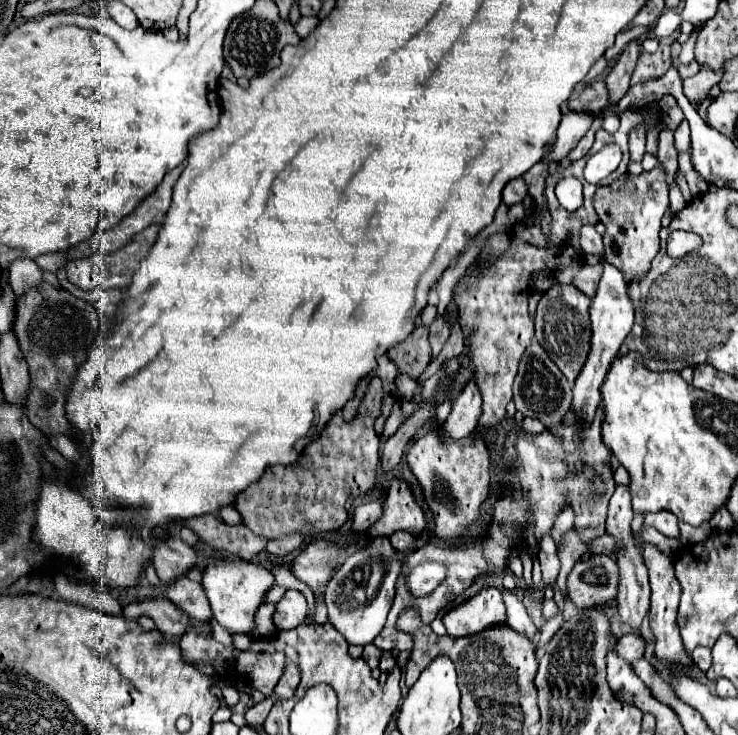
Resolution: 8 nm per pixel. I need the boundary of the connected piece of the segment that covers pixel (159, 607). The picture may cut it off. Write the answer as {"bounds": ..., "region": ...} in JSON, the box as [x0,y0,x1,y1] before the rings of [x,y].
{"bounds":[121,599,189,641],"region":[[[145,599],[141,603],[129,603],[121,613],[129,621],[137,621],[143,615],[151,617],[155,627],[165,631],[171,641],[179,641],[179,637],[185,633],[185,625],[189,625],[189,617],[167,599]]]}

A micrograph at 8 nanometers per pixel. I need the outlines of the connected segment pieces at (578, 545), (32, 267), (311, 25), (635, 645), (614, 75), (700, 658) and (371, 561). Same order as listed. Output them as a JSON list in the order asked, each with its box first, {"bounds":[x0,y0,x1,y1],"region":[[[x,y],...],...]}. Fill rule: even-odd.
[{"bounds":[556,529,589,593],"region":[[[571,529],[565,533],[563,537],[563,545],[559,545],[559,561],[561,561],[561,571],[559,571],[559,577],[557,577],[556,585],[563,593],[565,593],[565,577],[569,573],[569,569],[573,567],[573,561],[577,561],[583,553],[587,553],[589,549],[589,543],[585,543],[583,539],[579,539],[577,531]]]},{"bounds":[11,259,45,303],"region":[[[17,259],[11,263],[11,289],[15,293],[15,303],[25,295],[27,289],[39,287],[45,275],[45,269],[39,267],[33,259]]]},{"bounds":[295,17,319,39],"region":[[[301,17],[301,21],[297,23],[295,31],[297,31],[297,35],[299,35],[301,39],[305,39],[305,35],[309,35],[309,33],[317,27],[317,23],[319,23],[317,17]]]},{"bounds":[615,633,645,663],"region":[[[627,633],[627,635],[619,637],[617,643],[615,643],[615,653],[621,659],[625,659],[627,663],[633,663],[633,661],[641,659],[643,651],[645,651],[645,641],[637,633]]]},{"bounds":[605,41,639,103],"region":[[[631,41],[625,51],[621,53],[619,61],[615,63],[615,67],[611,69],[611,73],[607,75],[605,79],[605,85],[609,89],[609,101],[611,103],[617,103],[629,89],[629,81],[631,81],[631,75],[635,71],[635,63],[637,63],[637,57],[639,57],[639,47],[637,47],[637,41]]]},{"bounds":[691,647,711,671],"region":[[[695,647],[695,651],[691,653],[691,659],[693,663],[701,669],[701,671],[707,671],[709,665],[711,665],[711,649],[709,647]]]},{"bounds":[325,537,403,645],"region":[[[379,537],[359,547],[337,569],[333,581],[329,581],[325,603],[329,609],[329,623],[337,631],[341,631],[349,643],[367,645],[381,633],[395,597],[395,581],[401,575],[401,565],[403,559],[399,559],[397,549],[391,545],[391,541],[387,537]],[[361,587],[365,591],[363,603],[359,603]],[[331,595],[333,595],[333,603],[329,601]]]}]

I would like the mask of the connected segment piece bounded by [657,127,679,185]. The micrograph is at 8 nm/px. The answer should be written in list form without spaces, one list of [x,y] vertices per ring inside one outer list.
[[[669,127],[661,131],[661,135],[659,135],[659,153],[657,153],[659,163],[663,163],[667,173],[669,173],[669,185],[675,181],[675,173],[677,173],[677,167],[679,167],[673,135],[675,135],[675,131],[669,129]]]

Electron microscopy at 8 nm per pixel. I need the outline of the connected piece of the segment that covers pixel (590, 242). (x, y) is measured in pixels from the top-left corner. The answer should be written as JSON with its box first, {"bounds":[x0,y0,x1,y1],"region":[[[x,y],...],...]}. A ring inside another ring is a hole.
{"bounds":[579,225,603,253],"region":[[[583,225],[579,231],[579,243],[585,253],[601,253],[603,251],[603,241],[601,235],[595,231],[593,225]]]}

